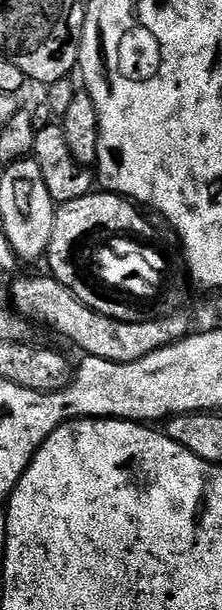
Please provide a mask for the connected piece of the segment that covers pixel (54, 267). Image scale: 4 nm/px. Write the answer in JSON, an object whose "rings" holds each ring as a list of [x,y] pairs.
{"rings":[[[93,191],[84,197],[78,197],[73,201],[59,204],[56,210],[52,239],[50,239],[46,254],[46,262],[48,261],[50,267],[49,274],[55,280],[70,290],[86,306],[92,303],[92,310],[118,321],[136,323],[142,321],[144,315],[143,312],[134,307],[114,304],[113,301],[105,300],[98,291],[88,285],[88,281],[84,280],[83,273],[80,272],[77,263],[66,263],[66,259],[62,259],[62,255],[70,255],[70,247],[76,246],[78,239],[81,239],[82,235],[89,231],[102,229],[109,231],[115,231],[116,229],[131,230],[140,237],[153,238],[156,229],[154,231],[151,223],[141,213],[144,214],[131,200],[123,198],[122,195],[103,191]]]}

